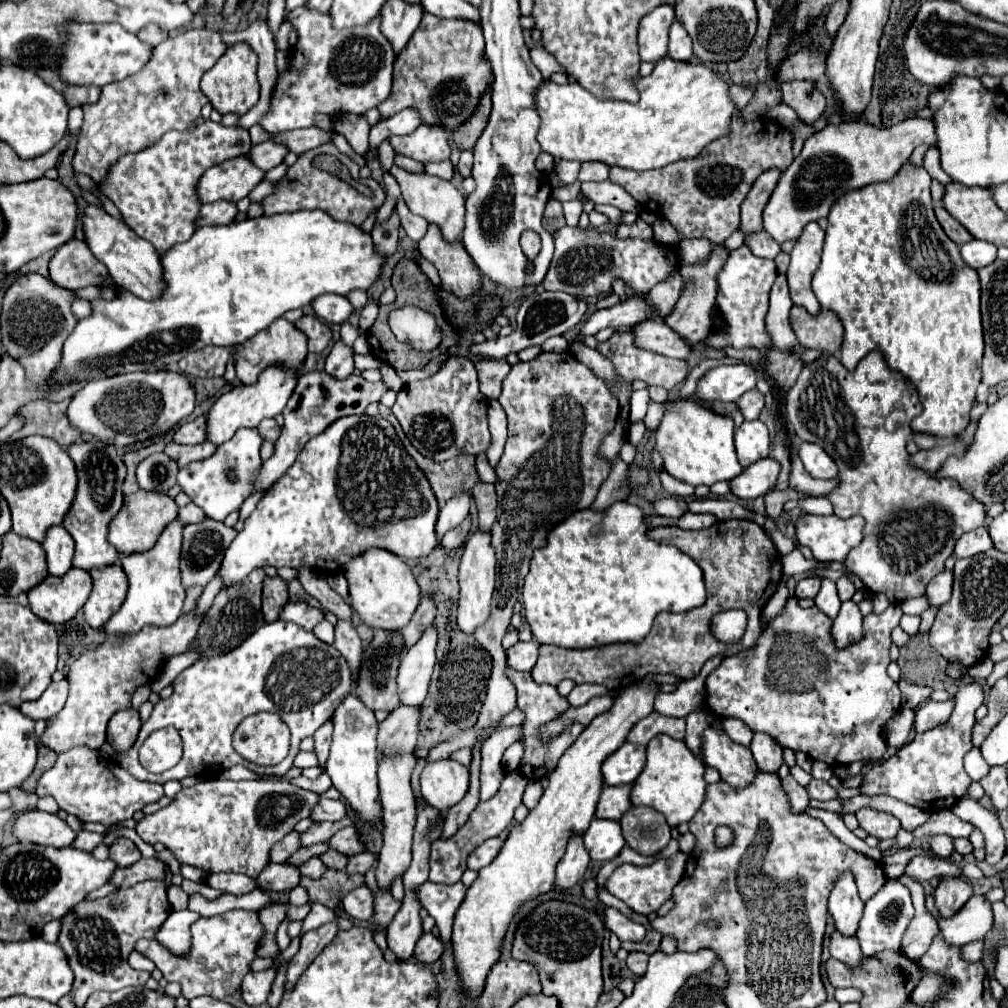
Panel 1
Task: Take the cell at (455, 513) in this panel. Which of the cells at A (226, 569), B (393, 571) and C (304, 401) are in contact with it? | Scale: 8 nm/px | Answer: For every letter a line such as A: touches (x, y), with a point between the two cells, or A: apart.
A: touches (434, 526)
B: apart
C: apart

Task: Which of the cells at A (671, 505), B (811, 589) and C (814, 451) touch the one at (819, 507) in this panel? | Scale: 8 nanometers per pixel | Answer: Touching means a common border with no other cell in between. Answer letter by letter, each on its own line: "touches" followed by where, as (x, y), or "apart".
A: apart
B: apart
C: apart

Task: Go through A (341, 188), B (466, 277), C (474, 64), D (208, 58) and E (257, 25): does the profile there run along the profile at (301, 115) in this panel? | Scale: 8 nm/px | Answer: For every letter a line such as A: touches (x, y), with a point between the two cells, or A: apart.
A: apart
B: apart
C: touches (391, 84)
D: apart
E: touches (269, 97)

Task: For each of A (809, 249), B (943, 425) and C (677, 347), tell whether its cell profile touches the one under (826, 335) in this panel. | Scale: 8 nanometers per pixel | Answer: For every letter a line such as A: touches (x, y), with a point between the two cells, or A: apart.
A: touches (806, 309)
B: touches (841, 324)
C: apart

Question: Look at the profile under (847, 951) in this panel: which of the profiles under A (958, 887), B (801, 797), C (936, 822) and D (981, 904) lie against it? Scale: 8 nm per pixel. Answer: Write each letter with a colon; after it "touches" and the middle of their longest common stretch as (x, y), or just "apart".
A: apart
B: apart
C: apart
D: apart

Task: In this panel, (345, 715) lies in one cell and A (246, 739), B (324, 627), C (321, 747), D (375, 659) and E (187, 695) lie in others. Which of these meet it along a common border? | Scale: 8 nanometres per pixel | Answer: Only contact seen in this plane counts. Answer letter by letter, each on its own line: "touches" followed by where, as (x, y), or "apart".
A: apart
B: apart
C: touches (330, 744)
D: touches (362, 702)
E: touches (340, 703)

